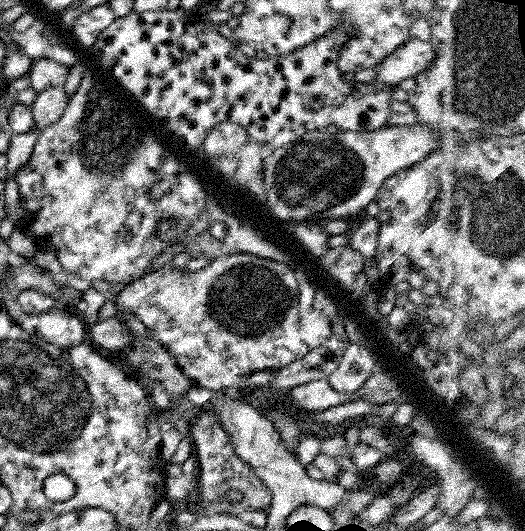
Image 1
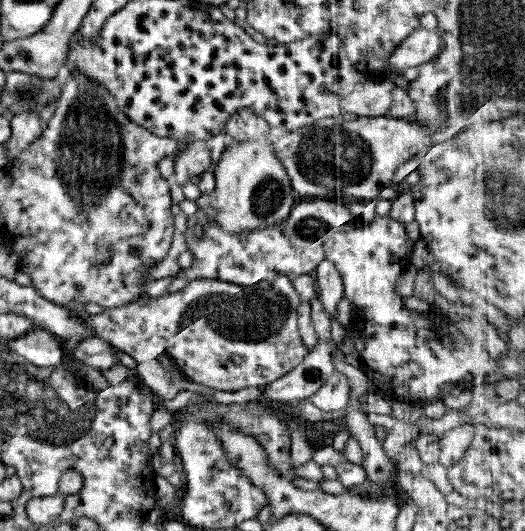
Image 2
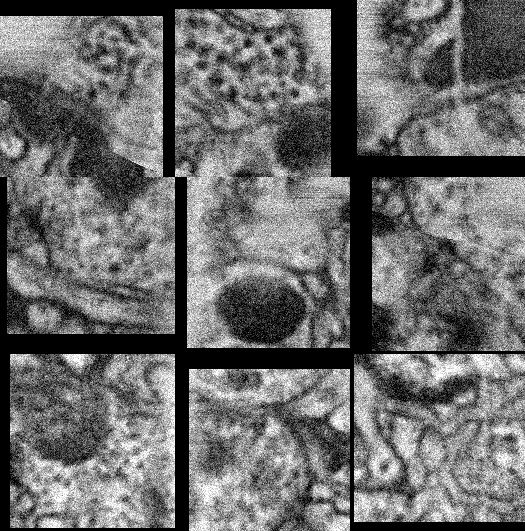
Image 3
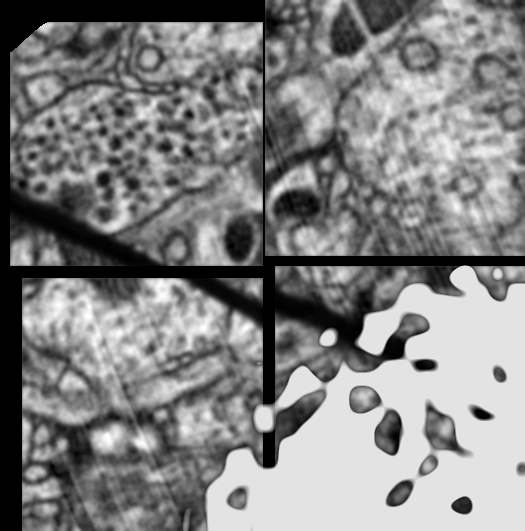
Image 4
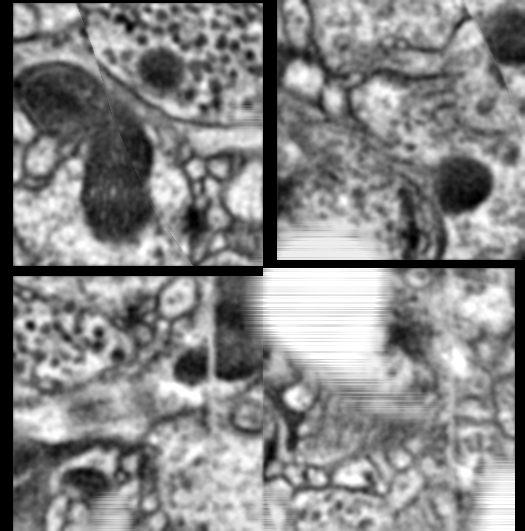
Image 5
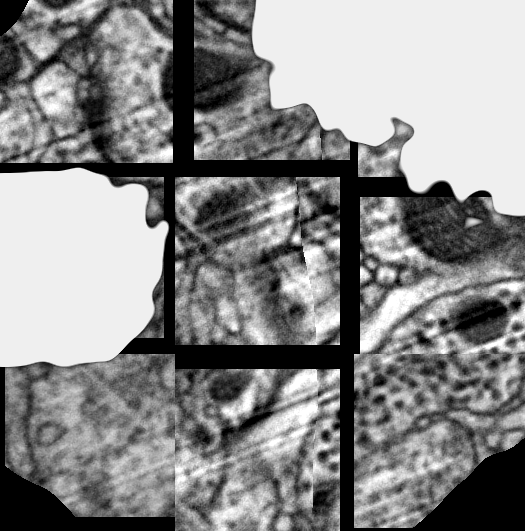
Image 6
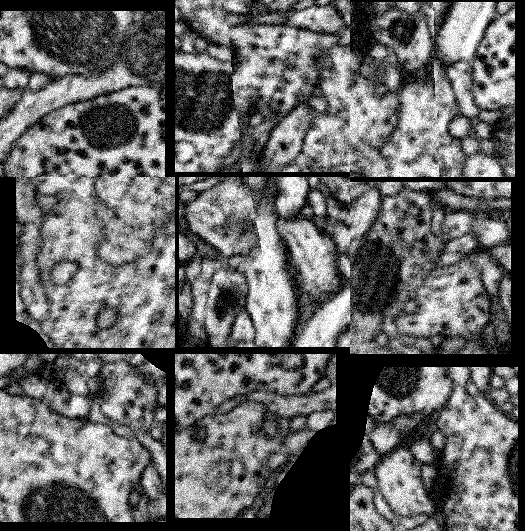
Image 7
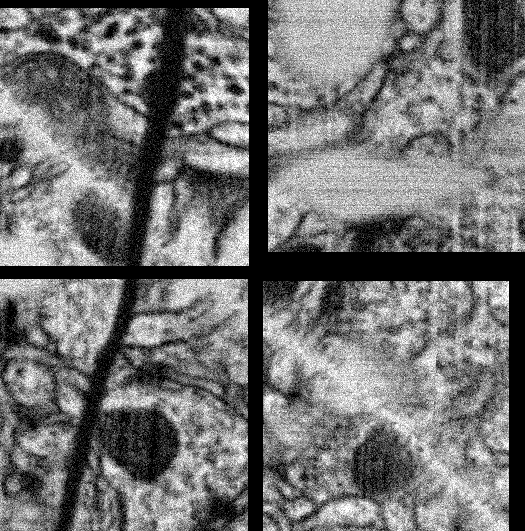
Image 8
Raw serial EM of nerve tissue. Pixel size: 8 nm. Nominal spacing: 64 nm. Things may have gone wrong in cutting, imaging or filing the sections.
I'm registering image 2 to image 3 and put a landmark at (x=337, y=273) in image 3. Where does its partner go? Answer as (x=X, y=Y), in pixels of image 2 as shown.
(x=323, y=273)

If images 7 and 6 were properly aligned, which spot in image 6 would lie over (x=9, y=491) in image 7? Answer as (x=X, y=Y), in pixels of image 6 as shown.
(x=378, y=163)

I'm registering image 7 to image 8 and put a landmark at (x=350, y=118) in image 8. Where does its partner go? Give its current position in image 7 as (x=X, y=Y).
(x=453, y=52)

